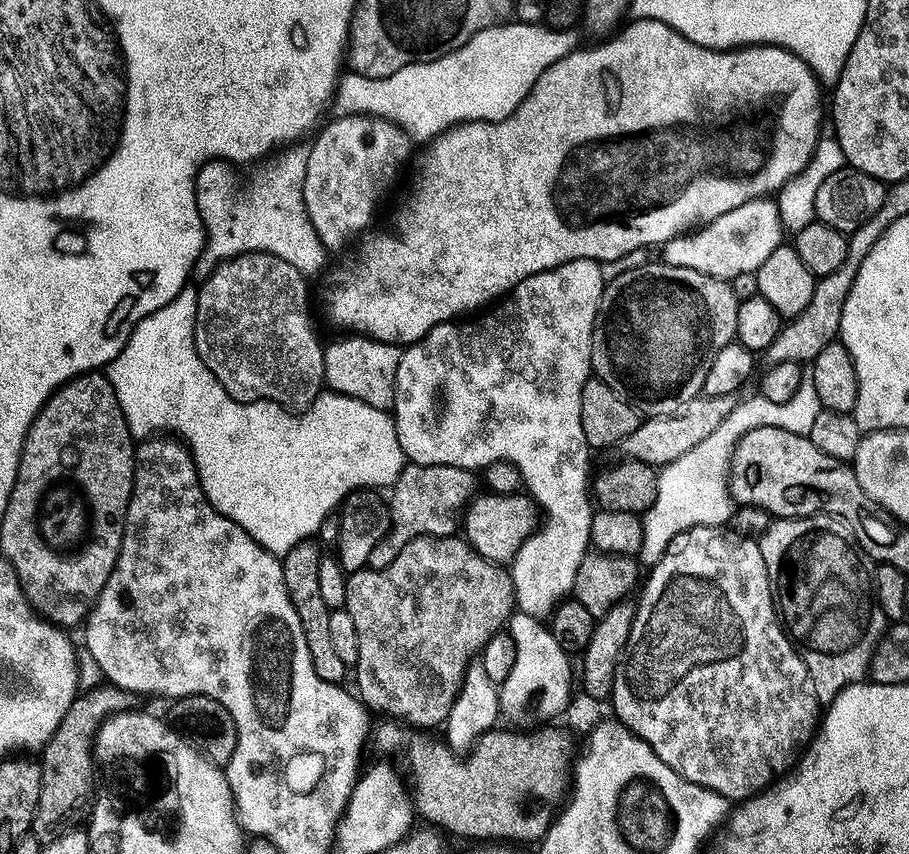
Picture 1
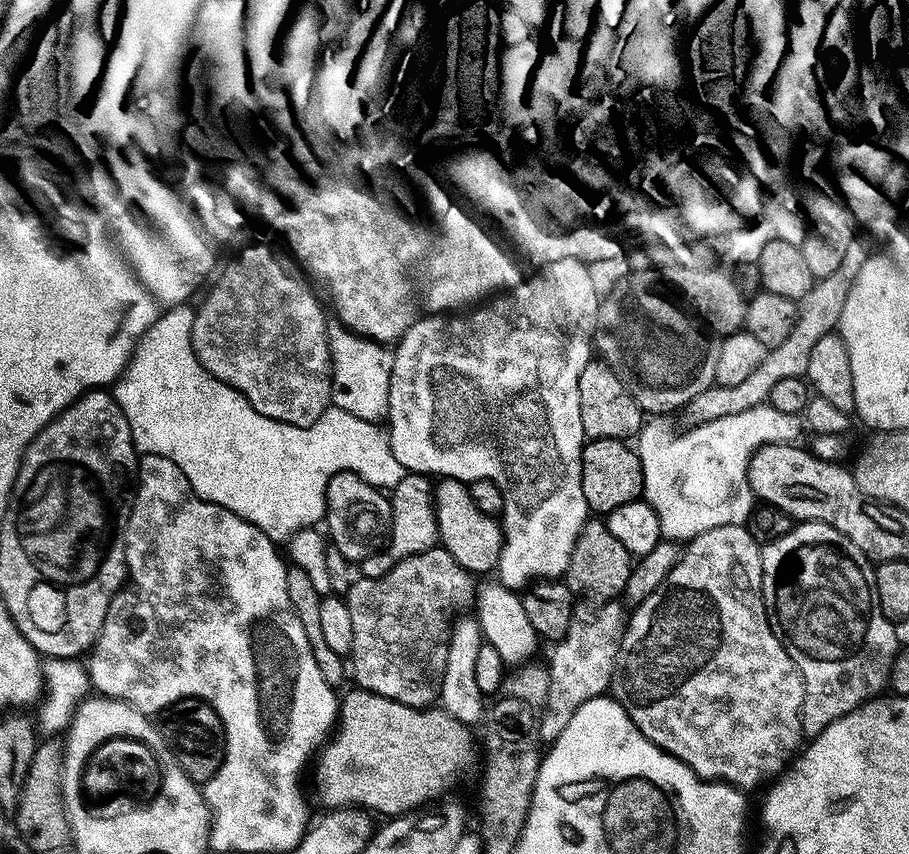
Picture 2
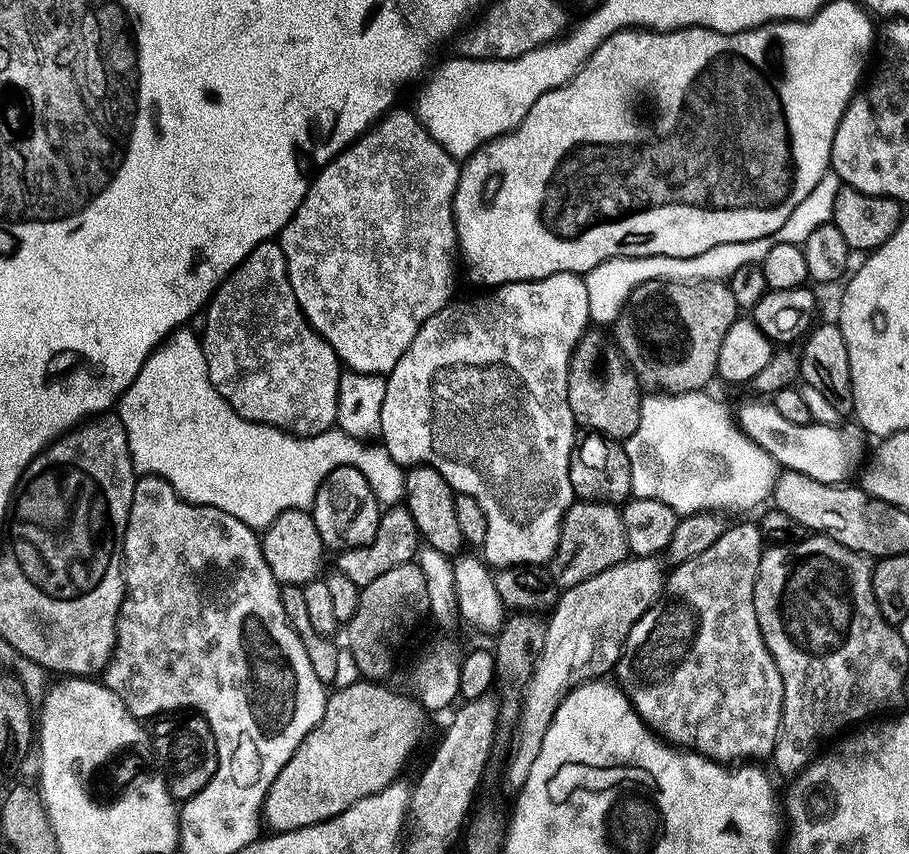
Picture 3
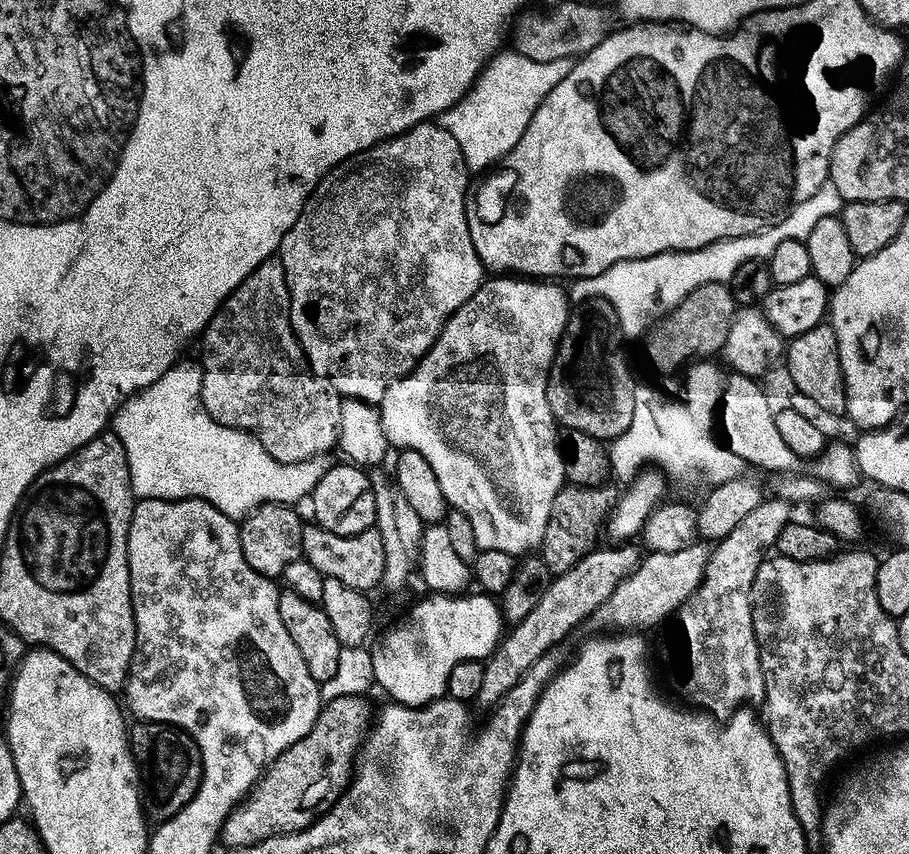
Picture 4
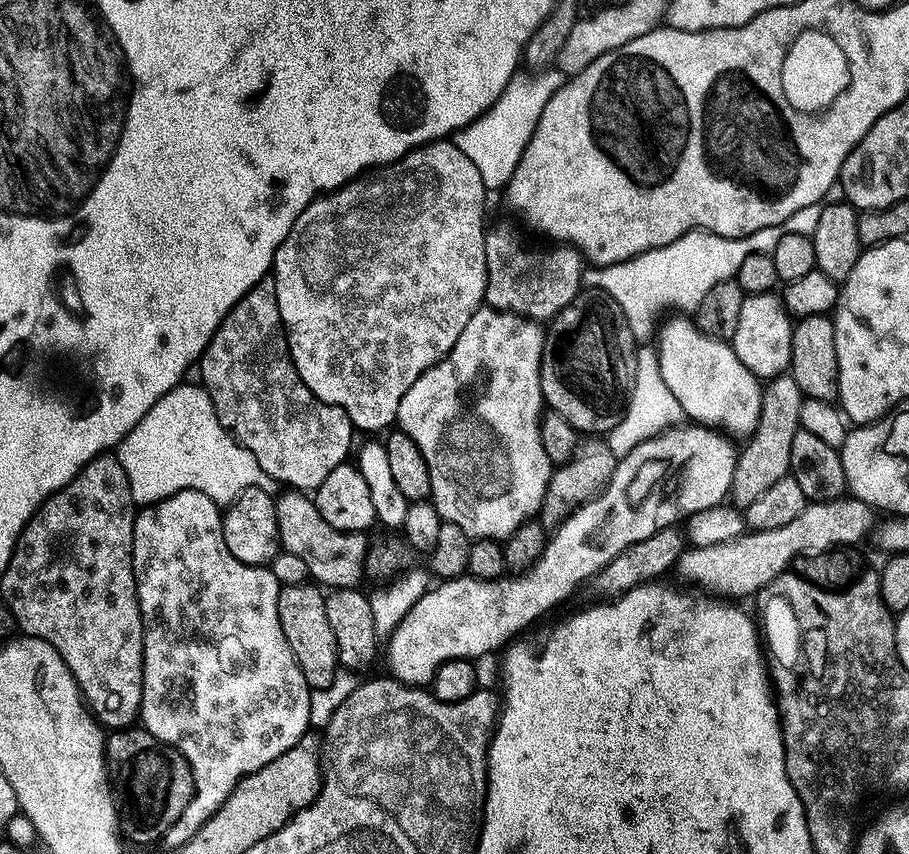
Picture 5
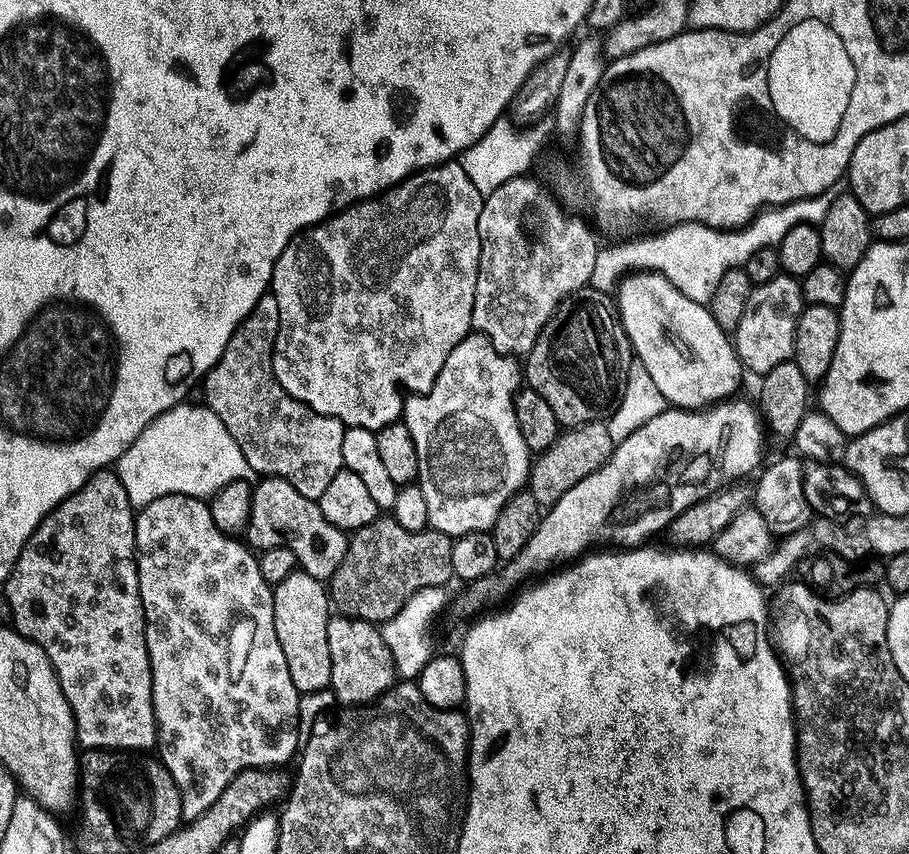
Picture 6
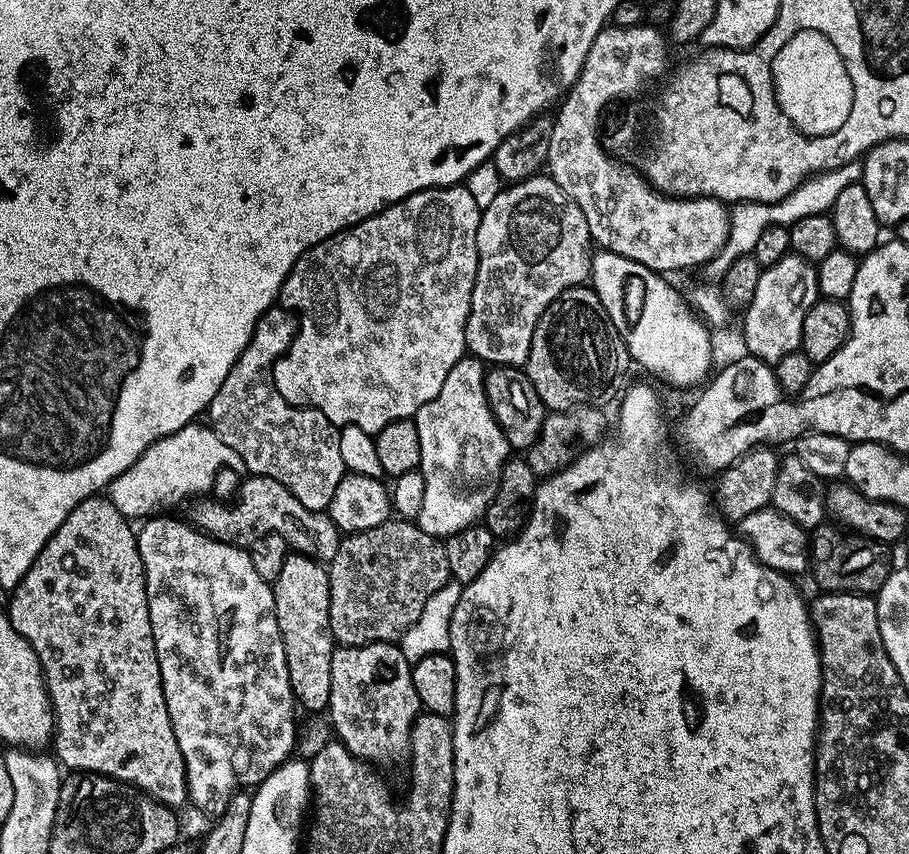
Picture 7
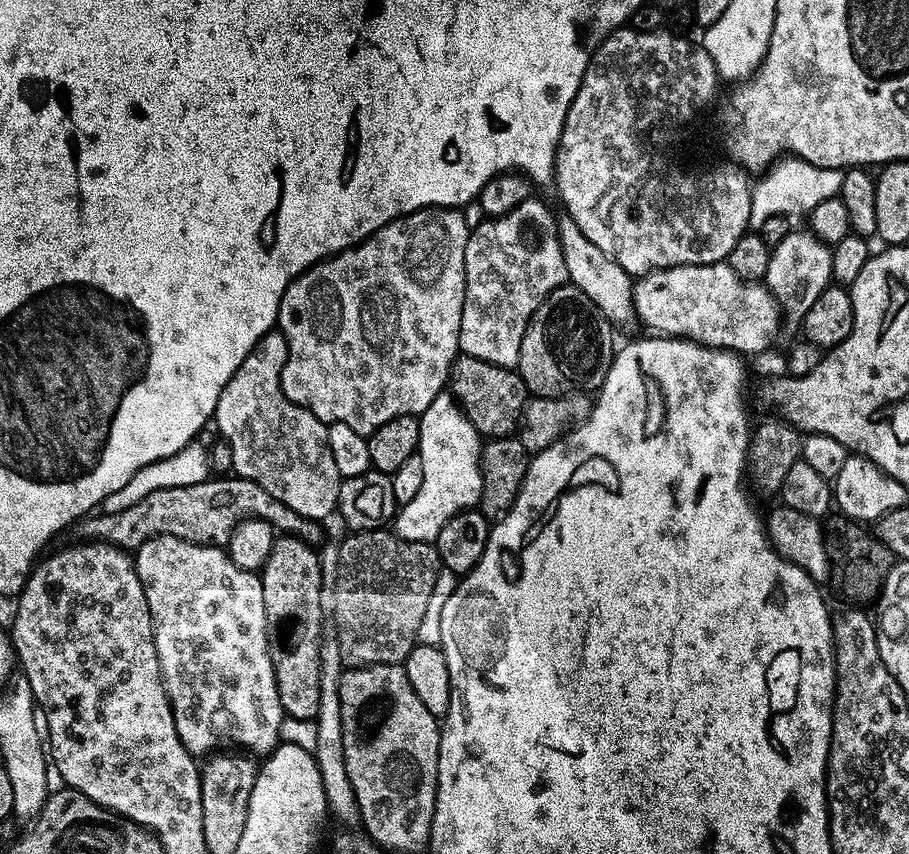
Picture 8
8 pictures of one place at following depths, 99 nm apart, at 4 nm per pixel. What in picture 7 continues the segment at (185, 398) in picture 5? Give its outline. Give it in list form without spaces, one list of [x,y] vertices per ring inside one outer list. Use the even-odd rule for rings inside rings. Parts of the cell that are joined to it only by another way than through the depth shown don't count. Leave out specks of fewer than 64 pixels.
[[[193,422],[182,426],[174,434],[154,441],[143,454],[106,489],[108,499],[118,506],[120,513],[129,518],[148,518],[161,510],[168,510],[179,500],[187,501],[211,489],[214,474],[223,468],[239,469],[238,454],[222,442],[222,438],[207,423]]]

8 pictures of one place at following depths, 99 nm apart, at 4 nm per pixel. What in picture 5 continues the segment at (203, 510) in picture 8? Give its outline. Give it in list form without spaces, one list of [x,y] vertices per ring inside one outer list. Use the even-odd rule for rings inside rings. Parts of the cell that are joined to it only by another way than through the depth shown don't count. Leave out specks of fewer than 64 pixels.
[[[284,490],[276,501],[276,529],[280,535],[280,547],[306,562],[309,577],[317,585],[335,590],[359,585],[364,572],[364,553],[368,551],[369,537],[363,532],[339,532],[316,509],[311,495],[300,490]]]

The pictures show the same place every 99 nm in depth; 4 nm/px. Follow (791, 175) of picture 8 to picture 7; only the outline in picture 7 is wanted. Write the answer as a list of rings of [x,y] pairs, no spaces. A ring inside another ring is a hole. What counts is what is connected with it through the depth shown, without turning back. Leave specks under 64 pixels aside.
[[[843,171],[822,172],[800,184],[787,196],[777,200],[775,204],[757,204],[755,202],[740,202],[731,209],[728,217],[728,237],[722,250],[709,260],[706,271],[712,278],[722,278],[726,270],[740,256],[753,255],[758,238],[762,232],[772,225],[791,226],[798,218],[810,218],[810,214],[825,214],[834,206],[834,198],[850,180],[843,176]],[[736,208],[736,209],[735,209]]]

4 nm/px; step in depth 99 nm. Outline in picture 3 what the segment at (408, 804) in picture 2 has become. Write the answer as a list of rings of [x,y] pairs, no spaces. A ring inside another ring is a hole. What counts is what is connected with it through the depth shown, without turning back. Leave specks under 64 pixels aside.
[[[356,678],[353,684],[348,684],[345,688],[337,687],[337,692],[329,691],[324,701],[324,709],[322,710],[322,718],[314,726],[314,730],[310,730],[310,734],[306,734],[306,738],[302,738],[302,742],[298,746],[298,750],[294,750],[294,754],[290,758],[290,762],[286,762],[286,766],[282,766],[282,770],[278,774],[278,778],[274,778],[274,782],[270,786],[270,790],[264,796],[262,805],[262,820],[265,825],[272,827],[273,833],[293,832],[299,828],[306,826],[314,826],[321,824],[324,820],[334,818],[338,814],[342,814],[350,806],[354,806],[354,802],[358,802],[362,798],[366,798],[370,794],[378,794],[382,790],[386,790],[386,786],[390,786],[401,779],[400,771],[408,764],[408,759],[412,756],[412,751],[420,744],[420,739],[424,736],[424,727],[428,724],[429,713],[425,711],[423,705],[413,698],[411,695],[399,696],[392,688],[387,688],[387,683],[369,680],[367,678]]]

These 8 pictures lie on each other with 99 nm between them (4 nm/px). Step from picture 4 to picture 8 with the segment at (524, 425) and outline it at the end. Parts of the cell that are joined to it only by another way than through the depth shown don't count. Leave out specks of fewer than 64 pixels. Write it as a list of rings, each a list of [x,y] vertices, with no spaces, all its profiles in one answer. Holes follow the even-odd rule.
[[[447,391],[438,393],[434,402],[426,406],[426,410],[420,413],[418,419],[420,422],[418,454],[422,458],[422,487],[411,502],[399,505],[394,517],[394,531],[397,536],[410,542],[432,542],[435,541],[438,530],[442,530],[442,526],[446,526],[446,522],[454,518],[454,514],[467,512],[479,505],[482,494],[482,470],[480,469],[482,437]]]

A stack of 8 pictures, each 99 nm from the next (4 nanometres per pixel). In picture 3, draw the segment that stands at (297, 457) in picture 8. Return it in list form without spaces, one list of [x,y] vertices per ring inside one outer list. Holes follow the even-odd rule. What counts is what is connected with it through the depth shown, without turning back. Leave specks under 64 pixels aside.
[[[275,239],[265,240],[264,243],[260,244],[220,283],[219,288],[216,289],[216,293],[208,301],[203,316],[204,332],[201,331],[199,337],[202,350],[206,354],[206,366],[210,374],[210,382],[218,390],[218,394],[222,394],[222,398],[226,398],[228,405],[239,416],[247,420],[253,420],[259,424],[269,424],[271,428],[283,428],[284,431],[291,432],[293,436],[303,437],[322,434],[329,431],[337,423],[336,411],[338,410],[339,402],[339,382],[342,375],[341,362],[336,356],[336,351],[312,329],[310,322],[304,316],[303,310],[298,306],[298,298],[290,286],[288,267],[286,266],[286,254],[282,254],[280,245]]]

